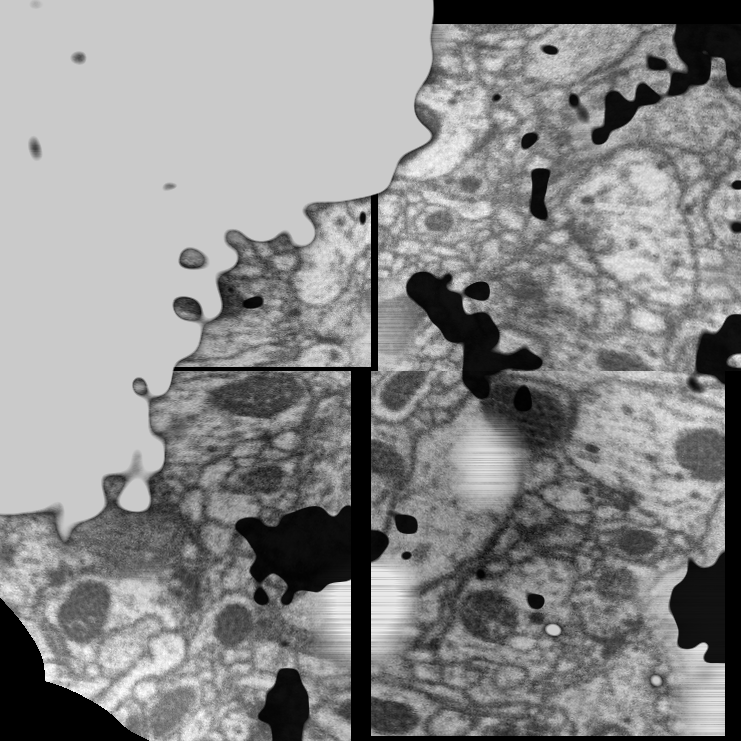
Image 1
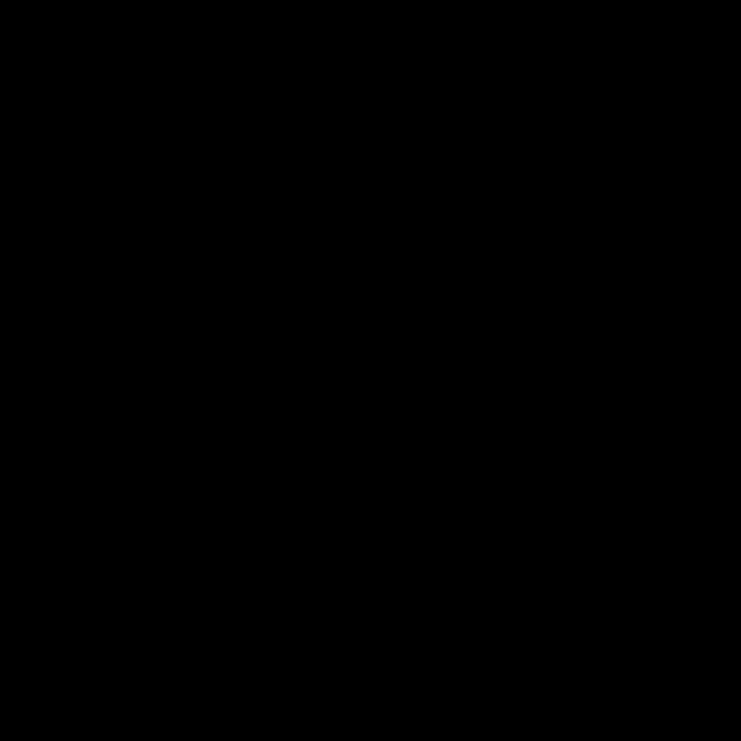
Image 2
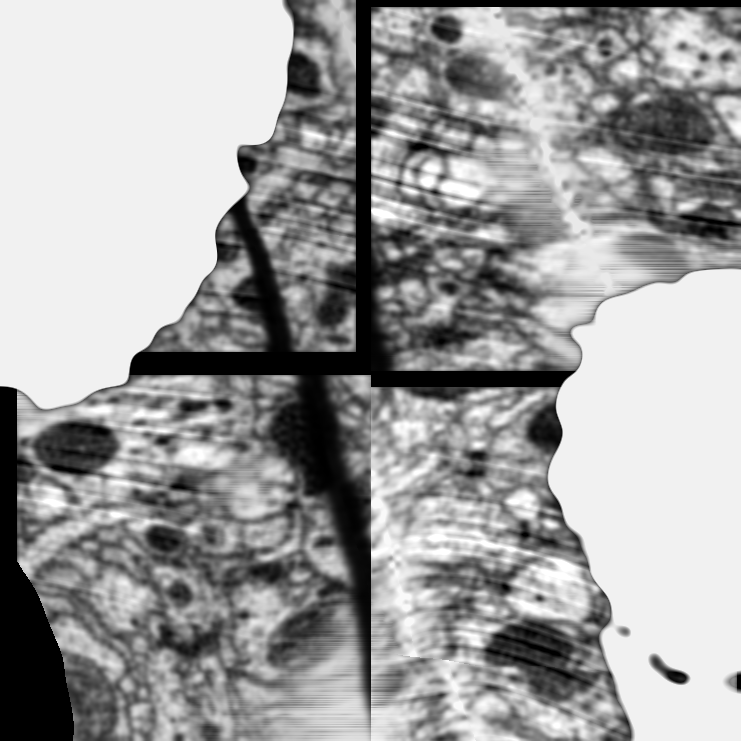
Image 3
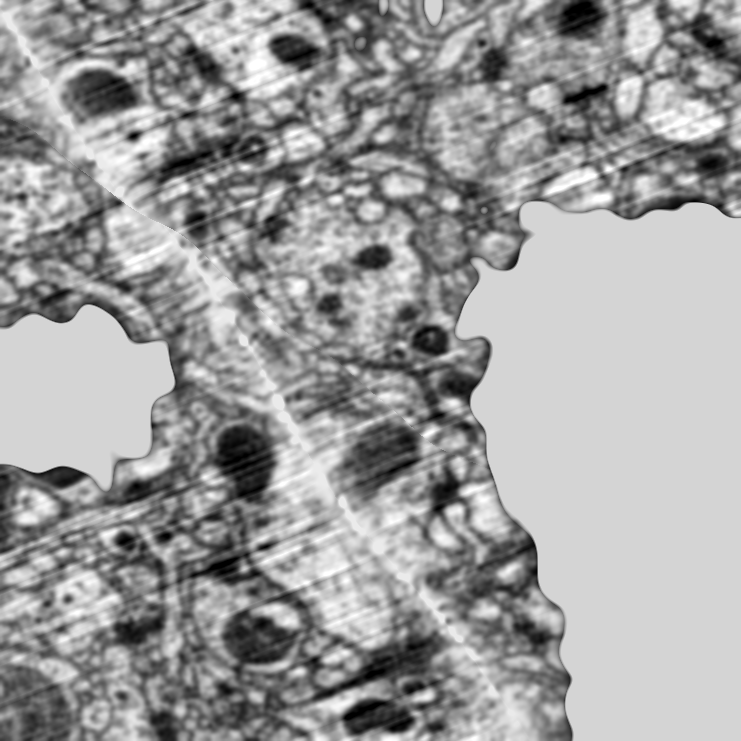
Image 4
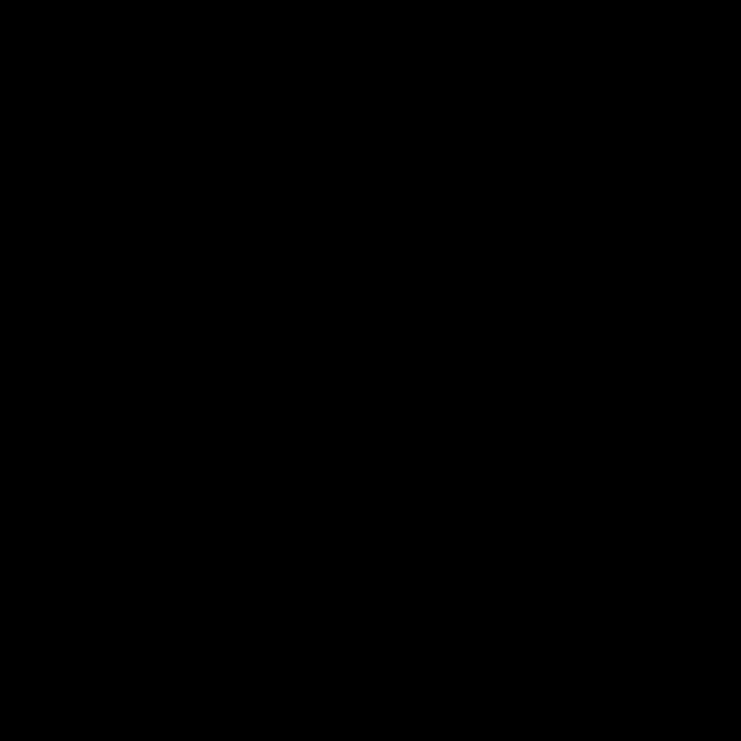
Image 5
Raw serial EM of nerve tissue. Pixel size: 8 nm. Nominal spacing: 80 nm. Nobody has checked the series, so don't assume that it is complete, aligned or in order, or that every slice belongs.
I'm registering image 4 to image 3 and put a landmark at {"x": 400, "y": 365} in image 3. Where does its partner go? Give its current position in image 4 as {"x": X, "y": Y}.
{"x": 451, "y": 732}

